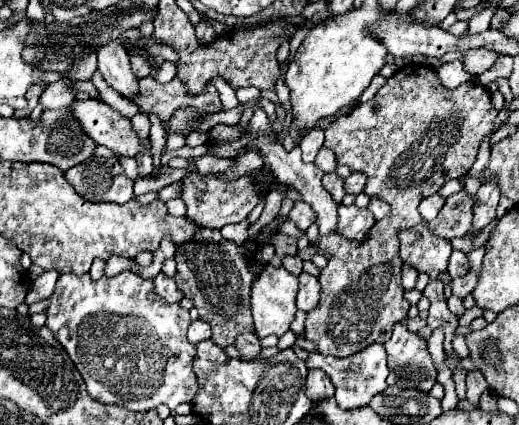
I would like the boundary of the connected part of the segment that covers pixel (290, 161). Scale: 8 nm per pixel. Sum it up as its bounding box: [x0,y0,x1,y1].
[250,134,338,234]

